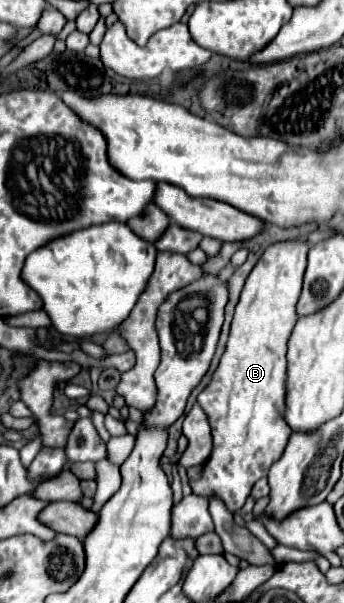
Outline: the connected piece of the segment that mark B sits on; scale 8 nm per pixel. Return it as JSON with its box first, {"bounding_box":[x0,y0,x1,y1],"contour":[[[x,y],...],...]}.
{"bounding_box":[191,240,309,512],"contour":[[[283,240],[267,246],[235,306],[227,348],[211,384],[197,396],[211,426],[213,450],[201,476],[191,482],[191,490],[207,500],[219,498],[229,512],[243,508],[253,484],[265,478],[271,464],[281,458],[293,432],[283,420],[285,354],[289,334],[297,322],[295,304],[301,294],[308,252],[309,242],[303,240]]]}

